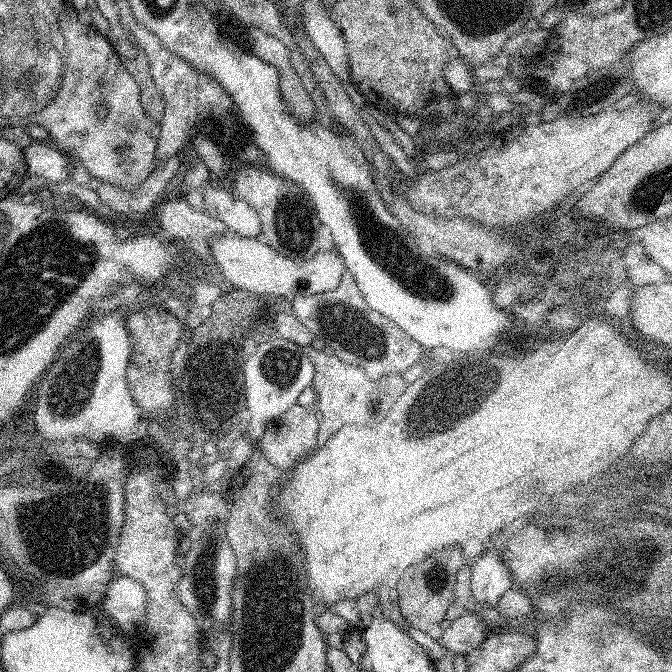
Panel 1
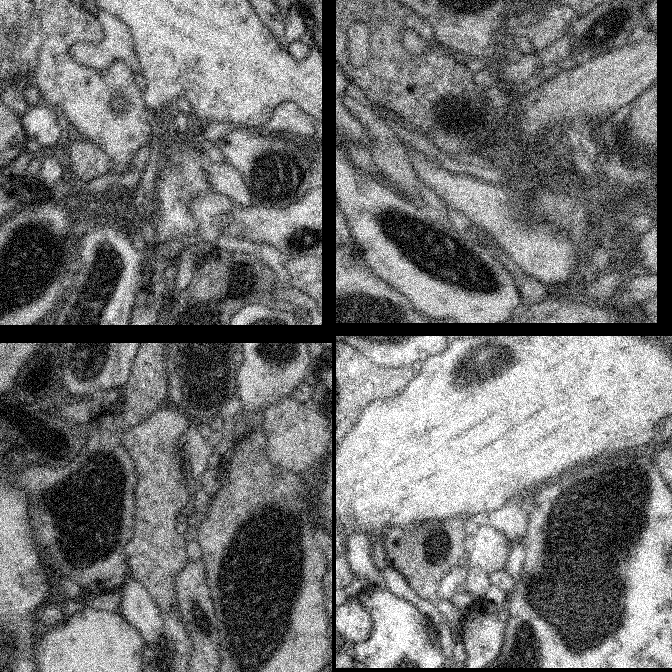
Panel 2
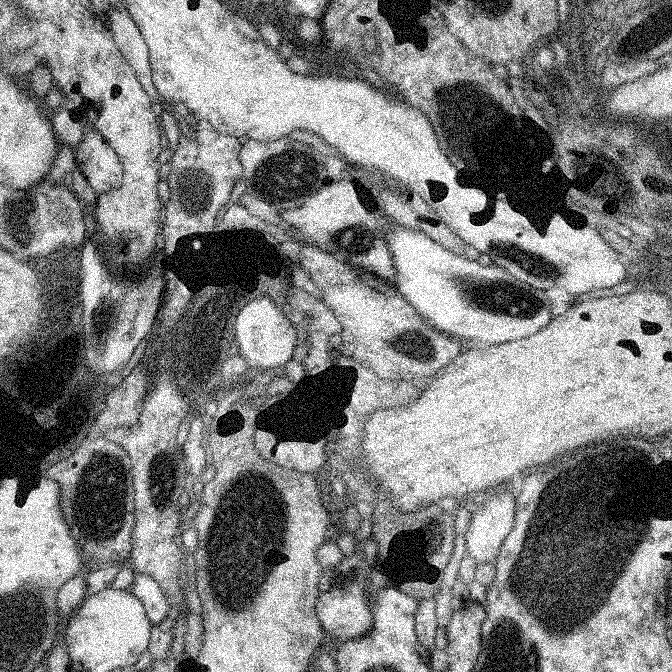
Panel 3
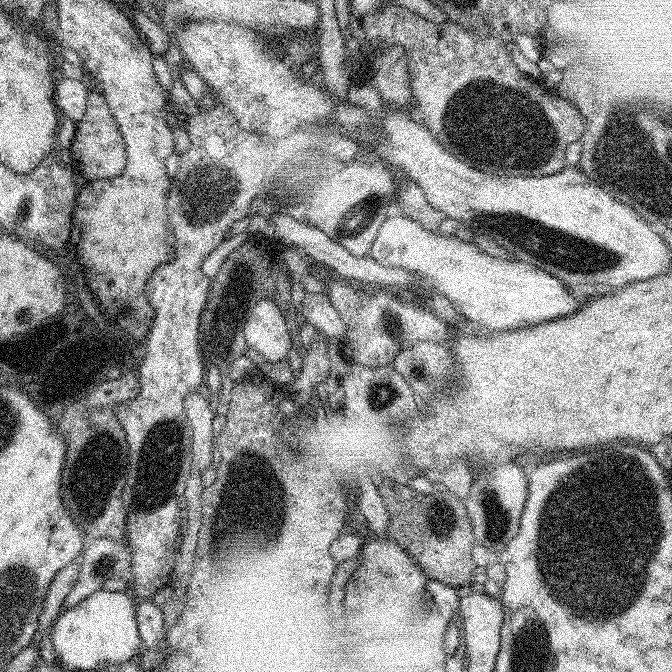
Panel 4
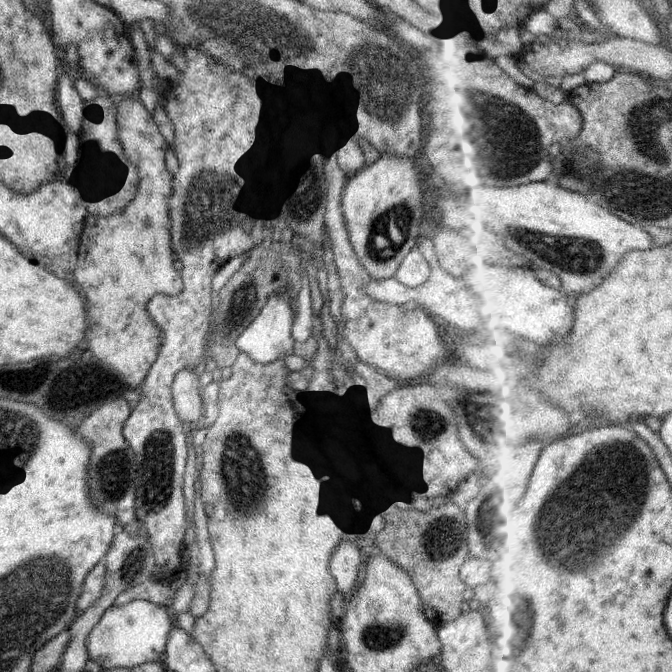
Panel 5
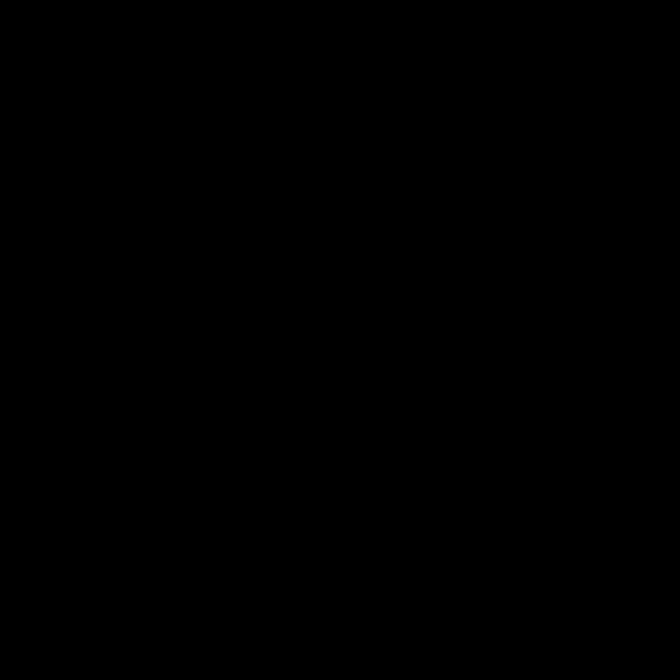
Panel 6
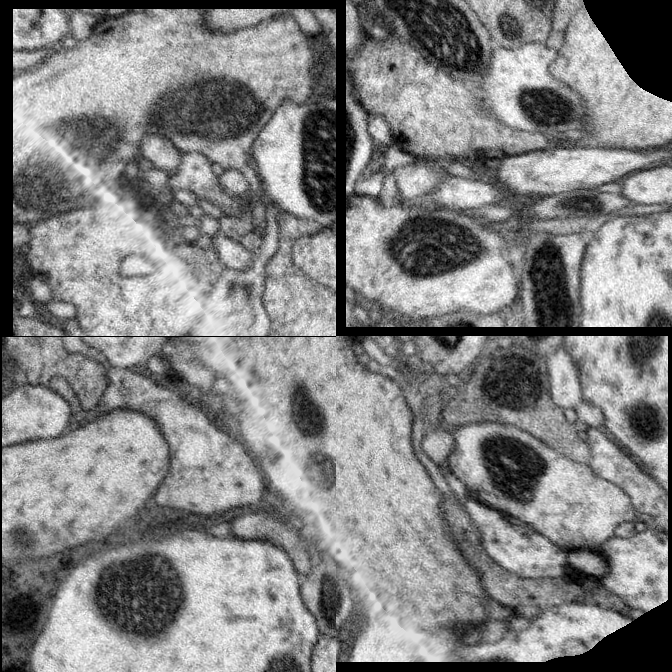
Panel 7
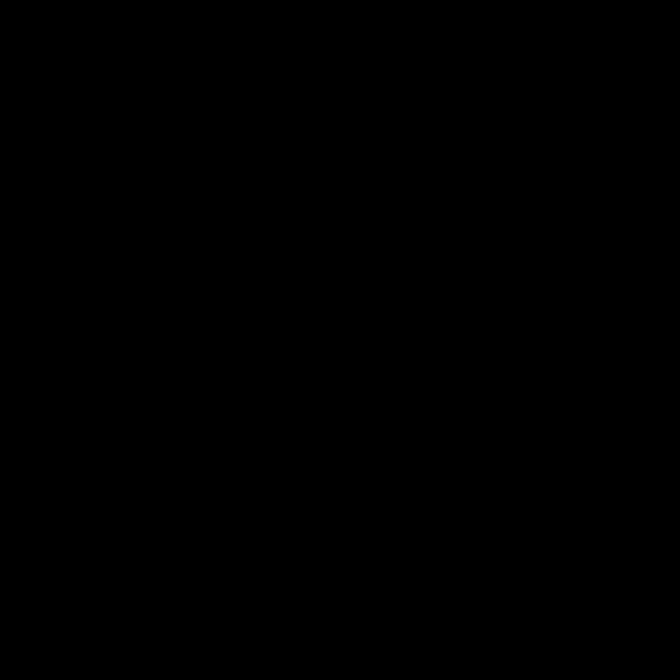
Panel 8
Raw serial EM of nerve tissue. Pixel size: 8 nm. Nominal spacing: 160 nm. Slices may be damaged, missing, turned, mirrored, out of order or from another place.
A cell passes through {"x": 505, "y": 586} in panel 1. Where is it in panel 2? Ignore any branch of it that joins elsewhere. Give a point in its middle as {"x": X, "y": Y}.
{"x": 490, "y": 552}

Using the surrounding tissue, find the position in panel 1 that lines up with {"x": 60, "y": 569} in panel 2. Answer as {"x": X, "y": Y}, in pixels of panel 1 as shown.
{"x": 45, "y": 571}

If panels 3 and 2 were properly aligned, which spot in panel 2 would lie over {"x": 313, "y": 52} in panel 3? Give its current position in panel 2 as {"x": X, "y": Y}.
{"x": 300, "y": 30}

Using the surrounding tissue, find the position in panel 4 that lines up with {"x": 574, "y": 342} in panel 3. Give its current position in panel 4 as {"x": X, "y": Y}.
{"x": 581, "y": 337}

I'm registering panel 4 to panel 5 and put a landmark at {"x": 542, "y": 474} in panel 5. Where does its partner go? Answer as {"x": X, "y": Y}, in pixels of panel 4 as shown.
{"x": 542, "y": 484}

